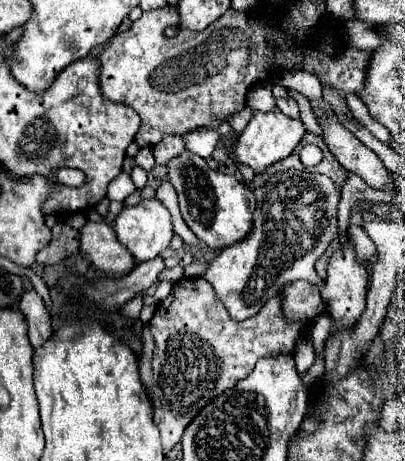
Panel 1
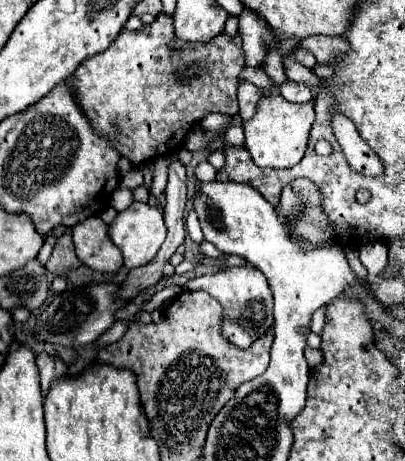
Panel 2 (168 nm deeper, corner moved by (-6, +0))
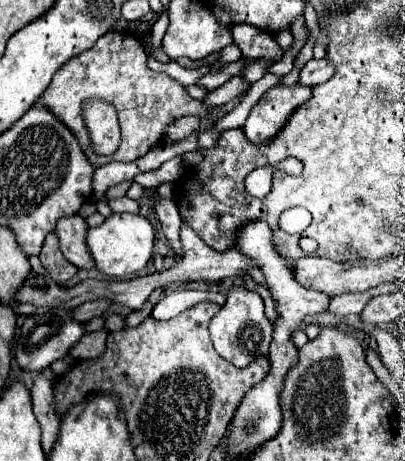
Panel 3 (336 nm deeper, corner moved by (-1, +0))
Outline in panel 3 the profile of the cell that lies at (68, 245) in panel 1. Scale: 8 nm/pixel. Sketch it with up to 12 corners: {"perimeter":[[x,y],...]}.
{"perimeter":[[56,234],[46,236],[40,258],[54,282],[78,272],[62,256]]}

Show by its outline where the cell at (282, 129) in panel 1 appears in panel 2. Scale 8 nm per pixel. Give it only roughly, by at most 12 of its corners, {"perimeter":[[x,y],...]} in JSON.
{"perimeter":[[265,96],[243,122],[261,168],[295,166],[309,142],[313,102]]}

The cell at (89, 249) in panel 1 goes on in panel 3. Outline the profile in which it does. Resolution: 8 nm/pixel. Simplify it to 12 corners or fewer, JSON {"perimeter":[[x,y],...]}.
{"perimeter":[[82,216],[56,224],[60,252],[76,268],[94,268]]}

